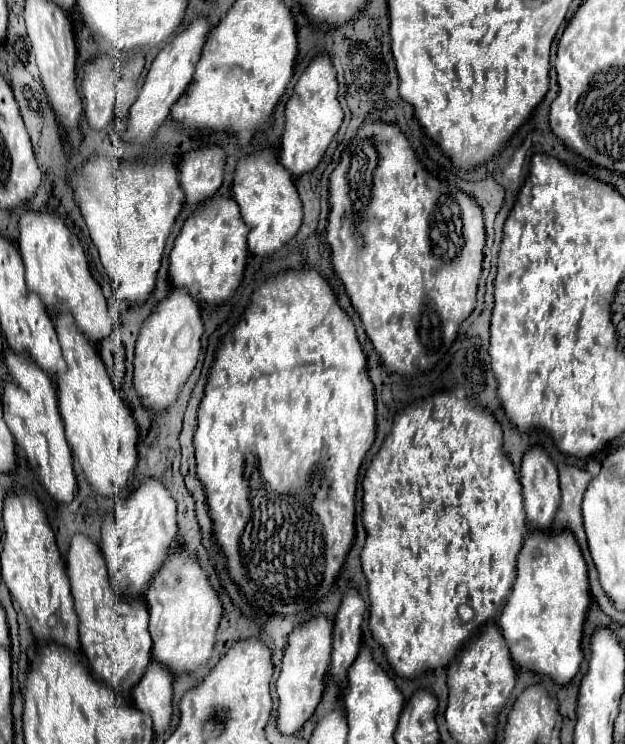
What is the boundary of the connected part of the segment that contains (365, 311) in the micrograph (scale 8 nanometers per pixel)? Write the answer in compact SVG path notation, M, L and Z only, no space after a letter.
M371 123L371 125L365 125L359 129L357 137L345 149L343 159L331 173L329 191L331 191L331 213L327 219L327 243L331 245L331 253L333 253L331 263L333 263L337 277L345 285L345 291L347 291L355 311L359 313L359 317L363 321L367 337L373 343L375 351L379 353L381 363L389 371L399 373L399 375L415 375L419 371L431 369L449 351L449 347L457 339L457 331L459 331L461 323L475 309L475 301L477 301L475 295L477 295L477 283L481 277L481 263L483 263L483 249L485 249L485 225L483 225L481 207L473 201L473 197L469 197L455 185L449 185L445 181L439 181L437 177L429 175L421 167L419 159L415 157L415 151L411 149L407 137L393 123Z

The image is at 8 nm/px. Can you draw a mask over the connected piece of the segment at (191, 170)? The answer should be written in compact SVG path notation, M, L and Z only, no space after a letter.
M217 145L209 149L197 149L185 155L179 167L179 183L189 205L211 199L221 183L225 169L225 151Z

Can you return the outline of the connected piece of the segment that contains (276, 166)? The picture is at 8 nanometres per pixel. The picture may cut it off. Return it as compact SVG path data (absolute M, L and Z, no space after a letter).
M259 151L239 161L235 169L233 197L241 207L241 217L251 227L249 251L253 255L263 257L285 247L297 235L303 223L303 209L295 181L291 179L289 171L281 167L275 151Z

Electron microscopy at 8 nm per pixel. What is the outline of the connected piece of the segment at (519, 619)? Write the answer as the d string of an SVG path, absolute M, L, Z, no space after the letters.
M535 531L525 539L517 571L515 587L499 619L511 659L521 669L547 675L557 685L567 685L583 661L581 639L591 603L581 549L569 531Z

